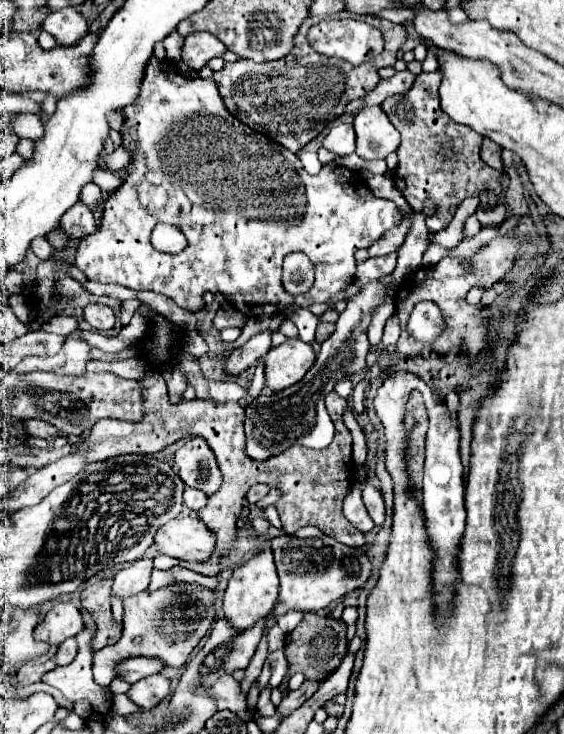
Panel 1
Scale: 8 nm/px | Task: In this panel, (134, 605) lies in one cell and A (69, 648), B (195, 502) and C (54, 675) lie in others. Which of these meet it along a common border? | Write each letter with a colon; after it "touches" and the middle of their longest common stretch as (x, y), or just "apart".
A: apart
B: apart
C: touches (92, 673)

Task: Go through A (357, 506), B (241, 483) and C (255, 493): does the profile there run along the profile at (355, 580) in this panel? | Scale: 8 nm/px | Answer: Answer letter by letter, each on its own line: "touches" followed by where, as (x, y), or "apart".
A: apart
B: touches (325, 535)
C: apart

